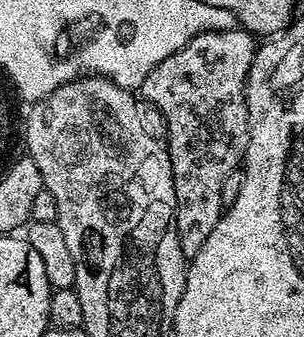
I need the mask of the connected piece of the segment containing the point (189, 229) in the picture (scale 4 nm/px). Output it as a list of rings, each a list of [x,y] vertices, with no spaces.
[[[241,27],[228,31],[208,31],[193,37],[187,45],[180,47],[164,63],[152,67],[148,79],[144,79],[140,90],[146,104],[154,105],[166,124],[166,142],[172,159],[172,179],[176,187],[176,231],[180,247],[187,259],[194,257],[204,247],[212,227],[224,212],[222,192],[230,172],[243,164],[248,147],[248,107],[246,106],[246,80],[256,48],[255,34]]]

